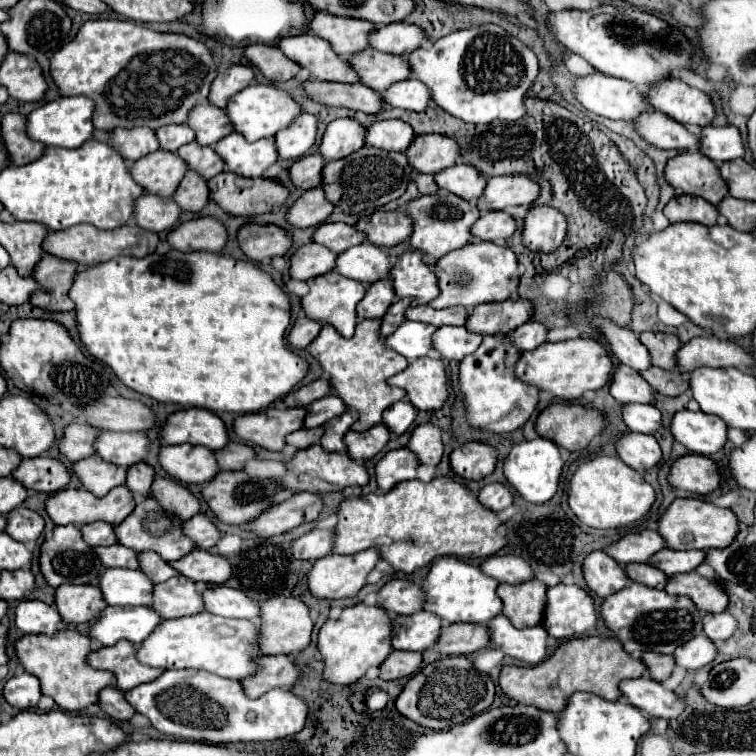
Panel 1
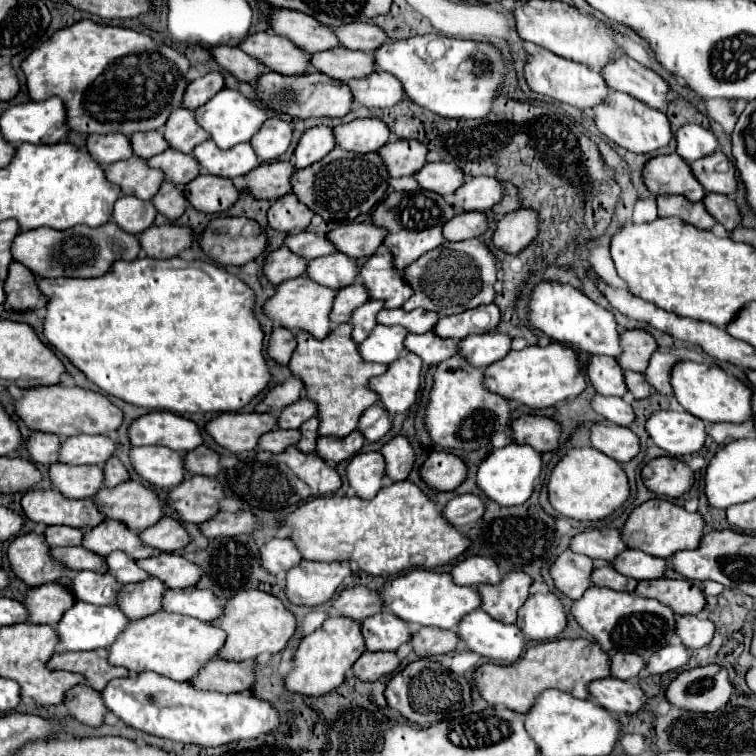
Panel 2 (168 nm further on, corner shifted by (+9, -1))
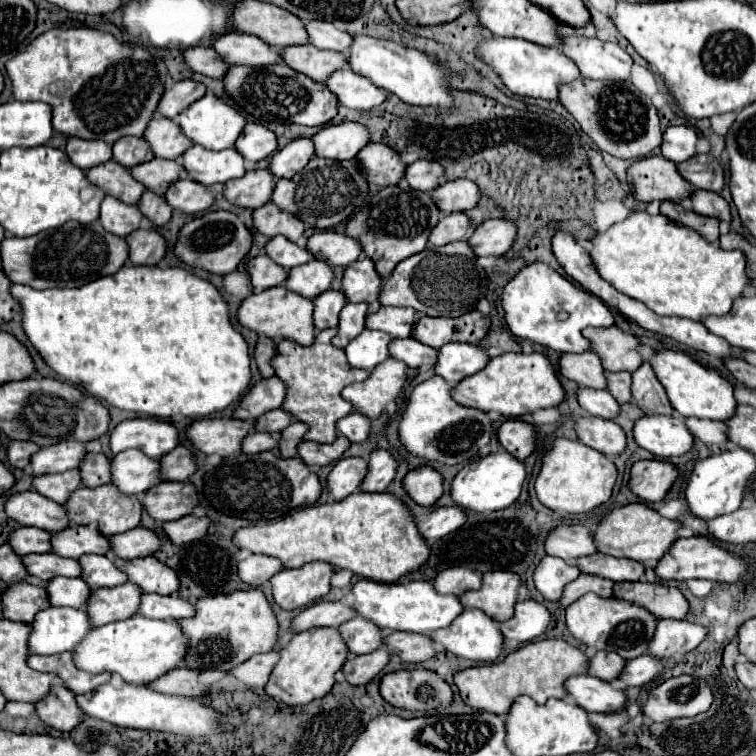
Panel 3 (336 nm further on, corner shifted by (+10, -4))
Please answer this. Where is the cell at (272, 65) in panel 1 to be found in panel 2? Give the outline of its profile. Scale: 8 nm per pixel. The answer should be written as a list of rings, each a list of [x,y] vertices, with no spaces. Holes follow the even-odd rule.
[[[216,46],[216,48],[210,48],[210,54],[224,70],[228,70],[236,80],[242,80],[242,82],[254,82],[266,70],[260,62],[256,62],[248,54],[242,54],[240,48]]]

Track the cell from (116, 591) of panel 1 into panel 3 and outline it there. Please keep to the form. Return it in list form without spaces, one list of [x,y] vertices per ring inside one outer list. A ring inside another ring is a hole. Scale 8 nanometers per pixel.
[[[55,577],[53,581],[49,581],[45,585],[45,591],[49,593],[51,605],[65,605],[65,607],[75,607],[75,609],[85,609],[87,601],[89,601],[91,587],[85,581],[81,581],[81,577],[77,577],[77,579]]]

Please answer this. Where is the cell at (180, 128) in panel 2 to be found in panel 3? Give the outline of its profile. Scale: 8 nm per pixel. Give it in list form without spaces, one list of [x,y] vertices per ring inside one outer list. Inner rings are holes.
[[[155,117],[145,131],[145,139],[149,141],[155,157],[163,159],[179,159],[193,145],[193,141],[181,133],[179,125],[167,117]]]

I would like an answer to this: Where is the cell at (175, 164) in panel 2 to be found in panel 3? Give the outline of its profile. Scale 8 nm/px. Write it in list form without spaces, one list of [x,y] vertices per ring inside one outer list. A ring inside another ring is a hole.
[[[155,157],[153,161],[141,163],[131,169],[133,177],[145,185],[145,189],[151,189],[153,193],[165,195],[165,191],[183,175],[183,165],[181,161],[171,161],[171,159],[161,159]]]

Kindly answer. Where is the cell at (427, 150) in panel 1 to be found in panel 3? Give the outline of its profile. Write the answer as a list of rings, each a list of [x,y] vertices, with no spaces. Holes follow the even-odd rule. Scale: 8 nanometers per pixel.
[[[369,143],[357,159],[361,161],[361,169],[369,177],[369,183],[377,183],[379,187],[399,185],[405,179],[407,163],[401,161],[401,155],[389,145]]]

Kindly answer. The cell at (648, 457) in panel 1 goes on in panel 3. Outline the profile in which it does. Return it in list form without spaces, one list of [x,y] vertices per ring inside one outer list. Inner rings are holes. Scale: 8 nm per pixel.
[[[581,417],[575,423],[575,431],[581,443],[597,449],[607,457],[615,457],[627,449],[625,431],[615,421],[605,421],[599,417]]]

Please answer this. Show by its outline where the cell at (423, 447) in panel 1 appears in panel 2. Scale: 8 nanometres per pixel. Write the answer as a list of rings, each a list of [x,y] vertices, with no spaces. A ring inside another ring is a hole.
[[[404,436],[392,438],[388,444],[382,446],[380,454],[386,458],[386,476],[392,482],[408,478],[414,466],[414,450]]]

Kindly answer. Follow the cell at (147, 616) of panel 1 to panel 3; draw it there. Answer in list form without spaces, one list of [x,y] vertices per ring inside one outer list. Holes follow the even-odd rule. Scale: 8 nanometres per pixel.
[[[49,607],[37,613],[31,627],[33,633],[29,639],[29,651],[35,655],[59,655],[65,651],[73,651],[93,629],[87,611],[73,609],[73,607]]]

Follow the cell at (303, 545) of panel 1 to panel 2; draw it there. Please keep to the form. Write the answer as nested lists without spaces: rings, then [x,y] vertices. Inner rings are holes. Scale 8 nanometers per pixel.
[[[272,538],[260,550],[260,566],[268,574],[278,574],[300,564],[300,552],[290,538]]]

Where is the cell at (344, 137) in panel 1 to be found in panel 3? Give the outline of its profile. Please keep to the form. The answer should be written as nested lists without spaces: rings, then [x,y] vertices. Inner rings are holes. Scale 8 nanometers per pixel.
[[[295,139],[287,147],[279,149],[277,153],[273,153],[269,171],[279,179],[281,177],[289,179],[295,173],[299,173],[309,163],[309,159],[313,155],[315,155],[315,149],[313,149],[313,141],[311,139]]]

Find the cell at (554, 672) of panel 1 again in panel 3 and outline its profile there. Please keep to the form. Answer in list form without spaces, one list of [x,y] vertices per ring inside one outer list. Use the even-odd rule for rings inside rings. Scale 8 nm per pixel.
[[[543,639],[517,649],[499,663],[459,671],[455,675],[455,683],[467,705],[481,711],[507,715],[515,699],[521,695],[529,695],[537,703],[545,703],[551,697],[565,699],[569,695],[565,689],[565,681],[573,675],[585,675],[587,671],[589,657],[581,649],[569,645],[563,639]]]

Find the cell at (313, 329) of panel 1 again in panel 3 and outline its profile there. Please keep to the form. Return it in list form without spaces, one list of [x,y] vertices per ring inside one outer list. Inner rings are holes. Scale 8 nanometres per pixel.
[[[259,335],[257,347],[255,347],[255,361],[257,361],[257,367],[259,367],[259,371],[261,371],[263,377],[273,377],[275,375],[275,369],[271,365],[275,353],[277,353],[275,341],[269,339],[269,337],[265,337],[265,335]]]

